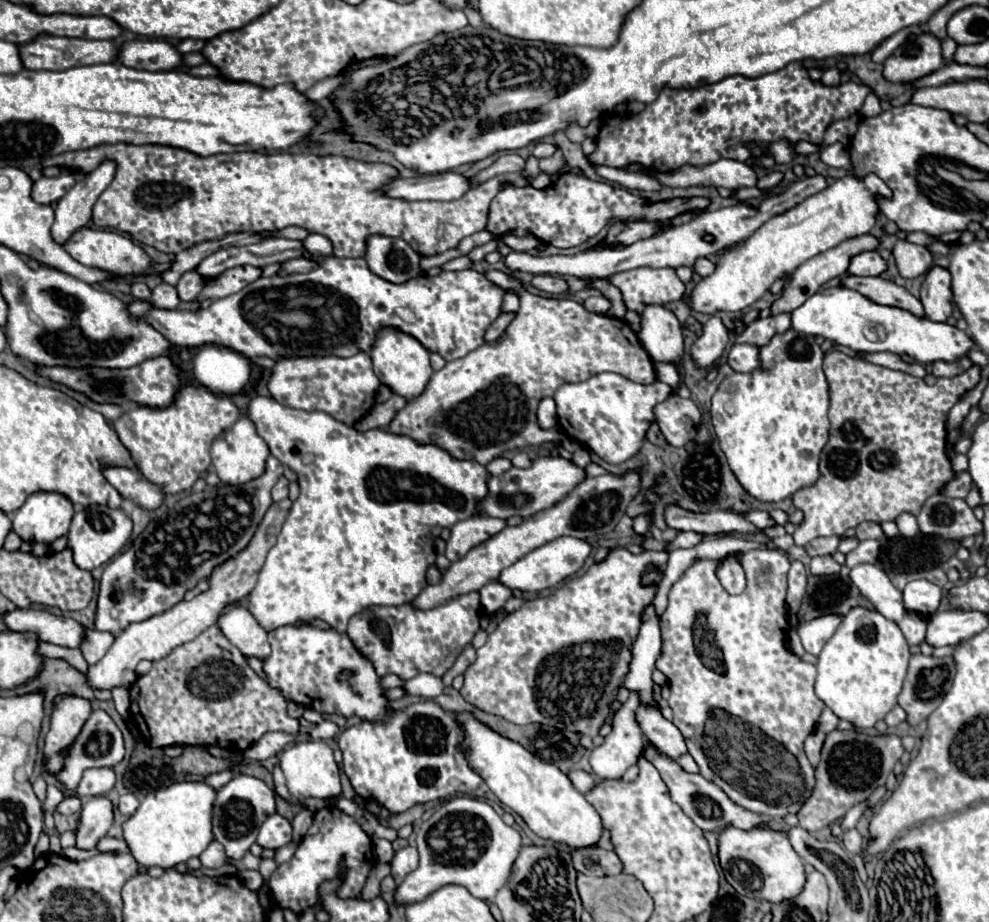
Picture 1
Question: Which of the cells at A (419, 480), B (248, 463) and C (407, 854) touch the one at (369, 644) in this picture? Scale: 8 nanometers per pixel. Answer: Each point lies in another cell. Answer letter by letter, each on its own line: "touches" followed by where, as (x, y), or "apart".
A: touches (372, 606)
B: apart
C: apart

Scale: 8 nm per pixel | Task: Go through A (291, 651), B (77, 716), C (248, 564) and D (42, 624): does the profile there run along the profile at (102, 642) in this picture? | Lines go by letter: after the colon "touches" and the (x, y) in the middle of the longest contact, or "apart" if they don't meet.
A: apart
B: apart
C: touches (105, 653)
D: touches (83, 639)

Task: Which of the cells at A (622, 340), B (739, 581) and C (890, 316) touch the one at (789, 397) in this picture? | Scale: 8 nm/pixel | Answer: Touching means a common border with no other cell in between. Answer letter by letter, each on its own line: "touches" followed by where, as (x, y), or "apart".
A: apart
B: apart
C: touches (802, 332)

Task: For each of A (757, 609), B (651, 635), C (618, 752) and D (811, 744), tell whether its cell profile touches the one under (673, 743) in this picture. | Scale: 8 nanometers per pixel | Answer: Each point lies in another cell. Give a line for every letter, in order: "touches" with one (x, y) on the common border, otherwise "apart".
A: touches (681, 734)
B: touches (648, 705)
C: touches (637, 722)
D: apart

